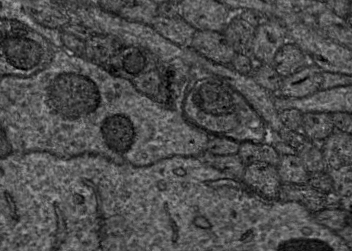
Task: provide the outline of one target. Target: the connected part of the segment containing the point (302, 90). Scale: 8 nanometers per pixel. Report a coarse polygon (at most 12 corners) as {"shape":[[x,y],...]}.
{"shape":[[308,63],[282,78],[277,94],[303,98],[320,89],[323,71]]}

